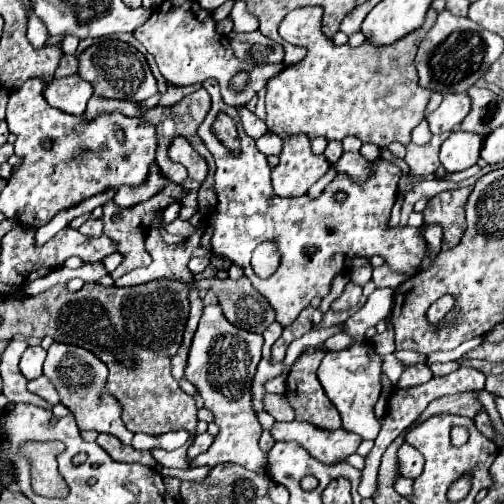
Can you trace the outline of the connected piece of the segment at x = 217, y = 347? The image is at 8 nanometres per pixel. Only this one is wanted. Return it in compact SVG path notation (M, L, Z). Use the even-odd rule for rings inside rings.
M219 304L203 308L199 328L191 344L185 378L197 386L201 398L205 400L205 408L209 408L215 414L215 424L221 428L221 432L215 436L209 450L205 450L205 454L199 454L191 462L191 468L233 462L257 474L265 472L267 454L259 448L261 424L255 418L255 410L251 408L251 382L255 368L261 360L261 346L263 336L249 334L233 326L223 316Z

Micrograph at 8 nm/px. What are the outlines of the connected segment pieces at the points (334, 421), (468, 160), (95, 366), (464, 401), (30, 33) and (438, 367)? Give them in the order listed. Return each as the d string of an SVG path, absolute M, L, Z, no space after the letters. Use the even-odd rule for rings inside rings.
M309 348L297 358L293 372L287 378L285 396L295 410L295 420L309 422L311 426L321 428L321 430L339 430L341 428L341 416L339 416L337 408L331 404L331 400L325 396L325 390L321 388L321 384L317 380L317 368L319 368L319 362L323 360L323 356L325 356L325 352L321 352L319 348Z
M451 132L449 138L443 142L439 160L447 172L459 172L473 166L479 158L483 138L473 136L471 132Z
M51 344L47 350L47 360L43 366L43 374L53 382L57 388L61 402L71 410L71 414L77 420L79 430L95 430L95 432L105 432L115 438L119 438L123 444L131 444L133 434L125 428L121 420L121 406L109 396L103 386L107 380L107 368L97 356L93 356L89 350L79 348L79 346L65 346L65 344Z
M463 392L463 394L455 394L455 396L443 396L437 398L429 404L429 408L423 412L423 416L419 416L419 420L415 424L419 424L421 420L437 414L437 412L445 412L445 414L461 414L467 418L475 418L481 412L483 404L477 400L475 392Z
M33 10L29 13L29 21L27 28L27 38L34 48L42 48L49 37L44 23L39 19Z
M457 361L447 362L447 363L440 363L435 362L429 365L434 377L443 377L448 375L449 373L457 370L459 368L459 363Z

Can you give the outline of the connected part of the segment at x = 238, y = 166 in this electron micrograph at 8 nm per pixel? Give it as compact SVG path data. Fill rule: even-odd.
M205 80L203 88L211 96L211 110L207 112L197 134L205 142L207 150L213 154L217 172L215 172L215 192L217 208L209 216L209 224L215 226L211 238L211 250L231 262L243 266L245 276L251 280L255 290L259 290L275 310L275 320L281 326L289 326L299 312L309 306L311 298L325 298L331 288L331 280L337 272L345 270L345 256L375 256L379 254L385 262L397 272L417 272L427 244L417 228L391 228L387 230L391 208L397 200L397 180L401 168L393 162L379 160L377 172L369 184L349 184L349 180L333 180L317 200L309 196L281 200L271 188L271 170L267 156L255 148L255 140L243 132L239 112L233 106L227 106L221 96L215 80ZM219 112L229 114L239 132L241 154L235 158L211 132L211 124ZM343 192L345 200L335 200L335 194ZM271 240L277 244L281 262L275 274L261 280L251 268L251 252L257 244Z

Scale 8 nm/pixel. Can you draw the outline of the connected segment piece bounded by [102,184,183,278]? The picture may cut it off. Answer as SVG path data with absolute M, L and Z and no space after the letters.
M169 184L169 188L163 188L159 192L159 196L149 198L143 204L137 204L137 206L131 206L131 208L121 208L121 206L117 206L115 202L110 200L103 206L103 233L117 244L117 252L123 254L123 264L119 264L109 274L111 278L119 278L119 276L123 276L123 274L127 274L127 272L131 272L135 268L151 264L151 256L145 247L145 236L149 232L153 216L157 216L157 212L161 212L169 202L181 202L181 196L183 196L181 186L179 184Z

